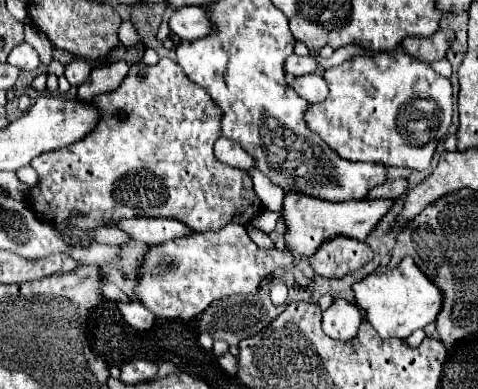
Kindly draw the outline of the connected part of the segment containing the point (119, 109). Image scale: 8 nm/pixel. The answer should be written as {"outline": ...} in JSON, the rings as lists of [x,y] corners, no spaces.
{"outline":[[[161,58],[155,66],[135,62],[121,86],[113,92],[105,92],[87,100],[99,112],[95,130],[91,130],[79,142],[59,148],[53,152],[43,152],[33,158],[31,166],[39,174],[39,182],[29,188],[25,202],[31,210],[45,222],[53,224],[59,238],[71,248],[89,248],[93,242],[89,238],[69,236],[69,228],[79,228],[91,232],[99,226],[109,226],[121,218],[175,218],[189,228],[219,230],[231,222],[249,224],[259,212],[263,212],[261,200],[253,190],[253,182],[245,170],[225,166],[213,154],[213,144],[221,136],[221,126],[217,126],[217,106],[205,90],[193,86],[185,78],[181,66],[173,58]]]}

